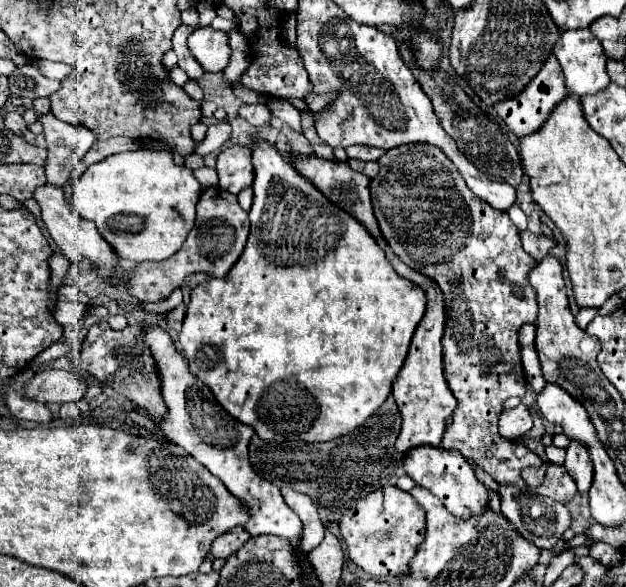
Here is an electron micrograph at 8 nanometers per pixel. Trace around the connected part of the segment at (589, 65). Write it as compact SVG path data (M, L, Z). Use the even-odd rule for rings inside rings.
M578 29L578 31L564 31L560 39L554 43L554 55L560 61L560 67L566 77L566 87L570 93L576 95L594 95L602 89L608 87L610 77L606 73L606 53L602 49L602 43L592 37L588 29Z

